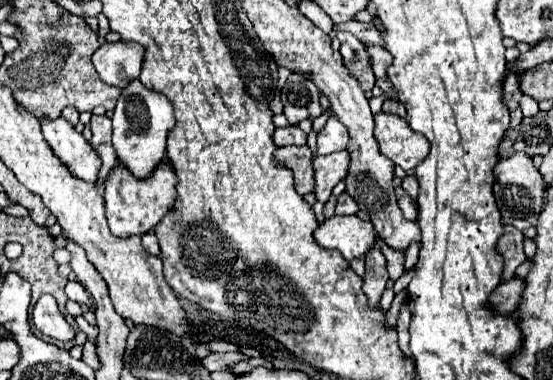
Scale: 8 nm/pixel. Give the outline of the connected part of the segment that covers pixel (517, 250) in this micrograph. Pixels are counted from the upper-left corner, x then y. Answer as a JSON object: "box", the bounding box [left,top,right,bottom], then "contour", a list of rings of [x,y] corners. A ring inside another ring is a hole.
{"box":[497,224,527,282],"contour":[[[511,224],[505,226],[503,236],[497,240],[497,252],[503,256],[503,272],[501,272],[501,280],[507,282],[511,280],[513,272],[517,266],[521,266],[527,258],[523,252],[523,232],[513,228]]]}

